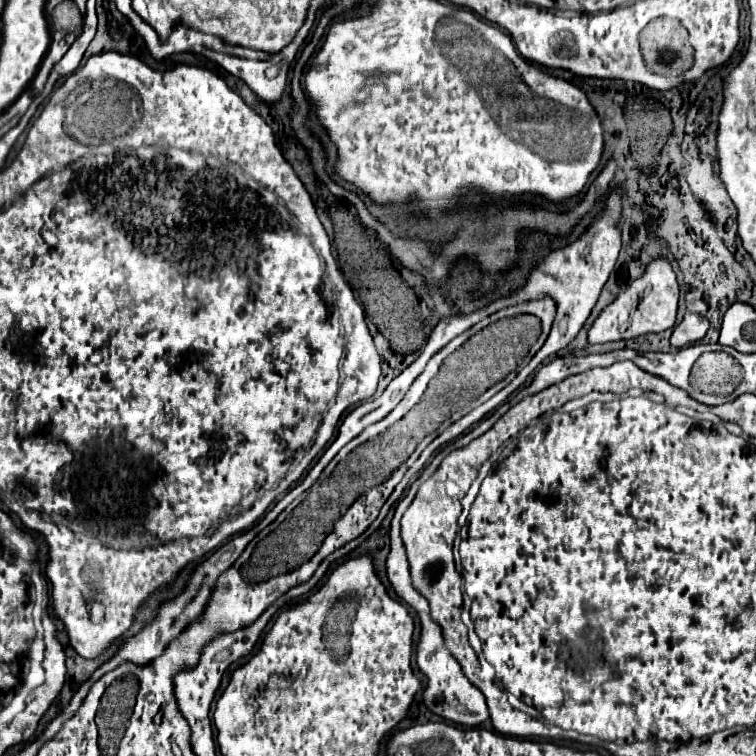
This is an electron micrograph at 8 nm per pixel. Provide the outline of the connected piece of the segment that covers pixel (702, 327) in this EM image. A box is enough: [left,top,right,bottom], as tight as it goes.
[671,312,709,348]

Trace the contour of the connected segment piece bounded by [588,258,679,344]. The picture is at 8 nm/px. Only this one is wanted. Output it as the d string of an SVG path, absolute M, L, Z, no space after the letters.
M665 258L653 260L647 272L635 282L629 282L628 288L624 288L619 298L599 314L588 332L588 341L591 344L603 344L637 338L649 332L663 332L675 324L677 302L679 302L679 286L675 272L671 270Z

